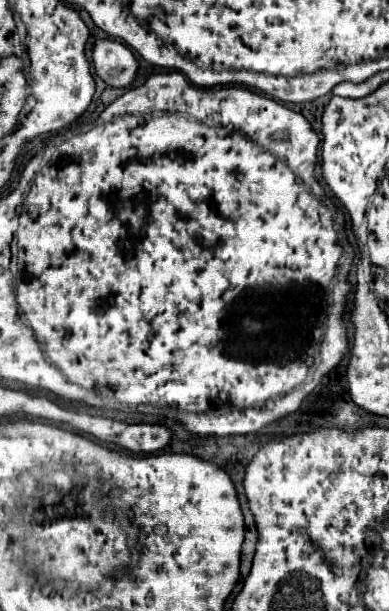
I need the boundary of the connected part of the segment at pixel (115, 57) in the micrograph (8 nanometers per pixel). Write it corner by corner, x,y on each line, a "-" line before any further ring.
96,39
92,63
96,75
112,87
128,87
138,71
138,61
132,51
116,39

